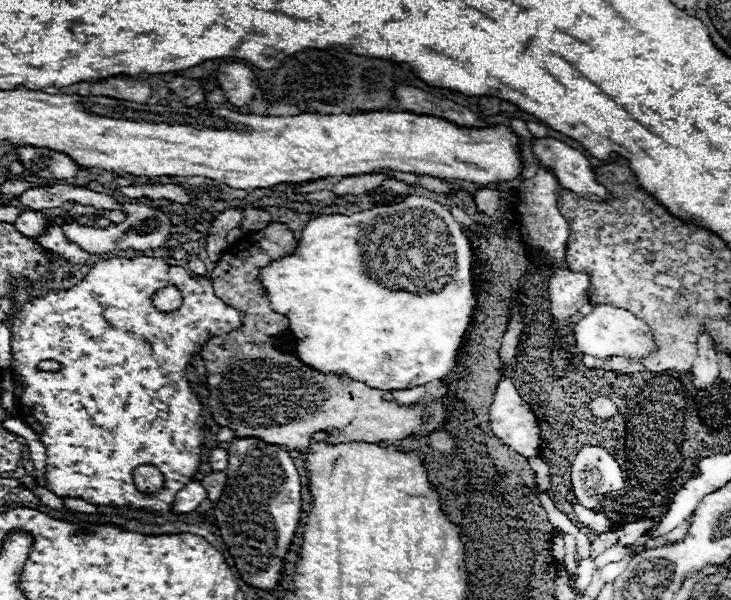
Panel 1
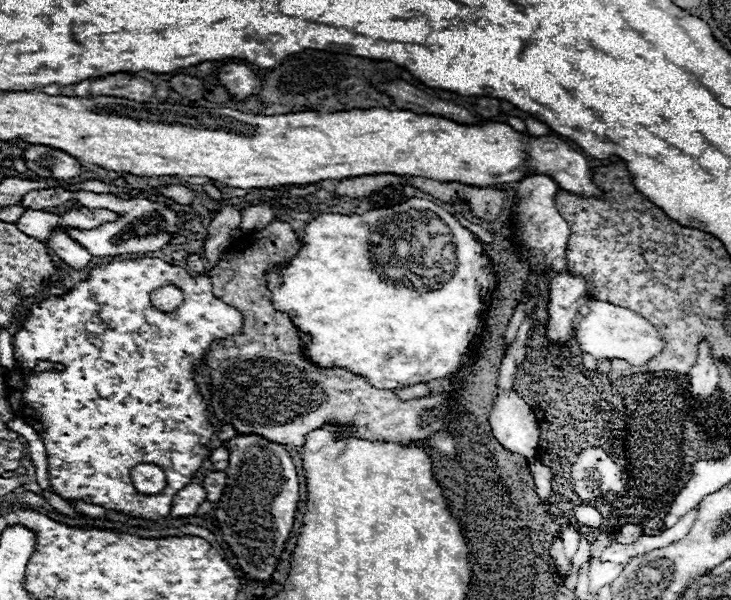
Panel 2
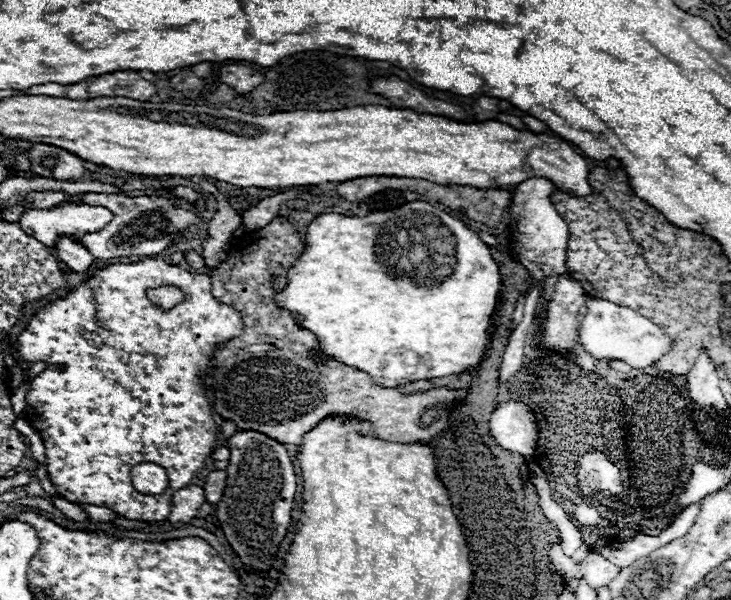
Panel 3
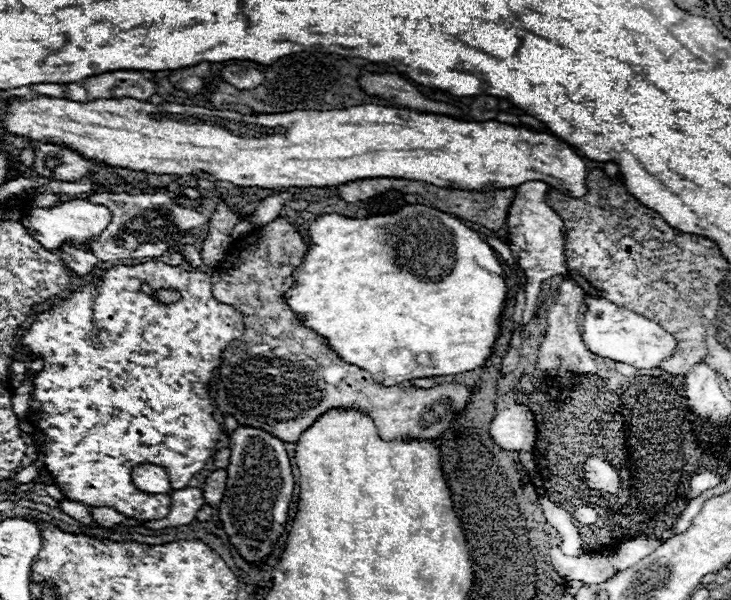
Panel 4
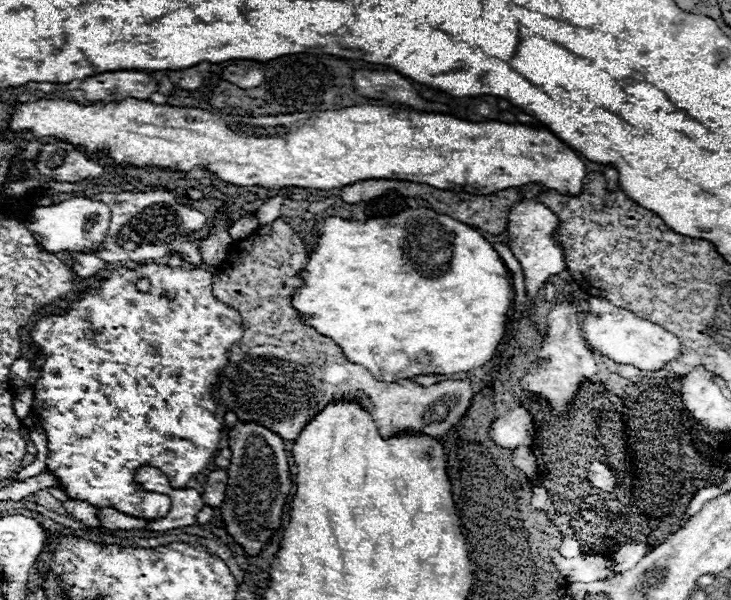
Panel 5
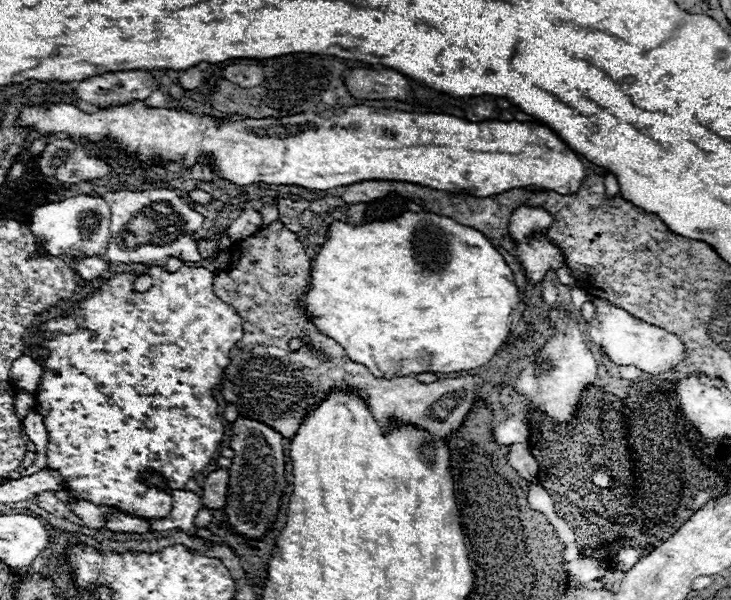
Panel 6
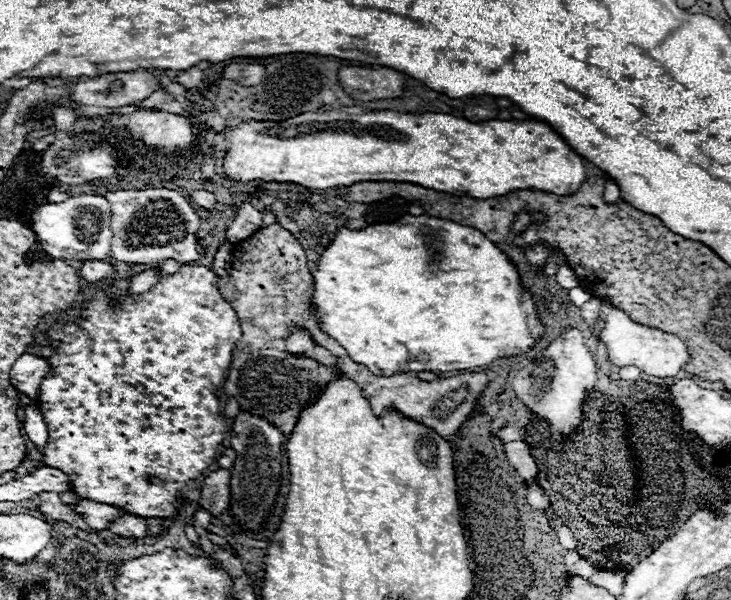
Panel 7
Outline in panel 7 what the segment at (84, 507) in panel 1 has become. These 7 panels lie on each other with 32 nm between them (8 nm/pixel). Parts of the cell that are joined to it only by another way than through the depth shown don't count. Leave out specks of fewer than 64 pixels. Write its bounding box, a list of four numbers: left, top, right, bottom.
[110,514,148,538]

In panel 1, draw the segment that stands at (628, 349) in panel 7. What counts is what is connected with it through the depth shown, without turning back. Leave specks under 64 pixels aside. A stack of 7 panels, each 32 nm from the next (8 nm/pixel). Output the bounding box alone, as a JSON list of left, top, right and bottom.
[574,306,654,360]

